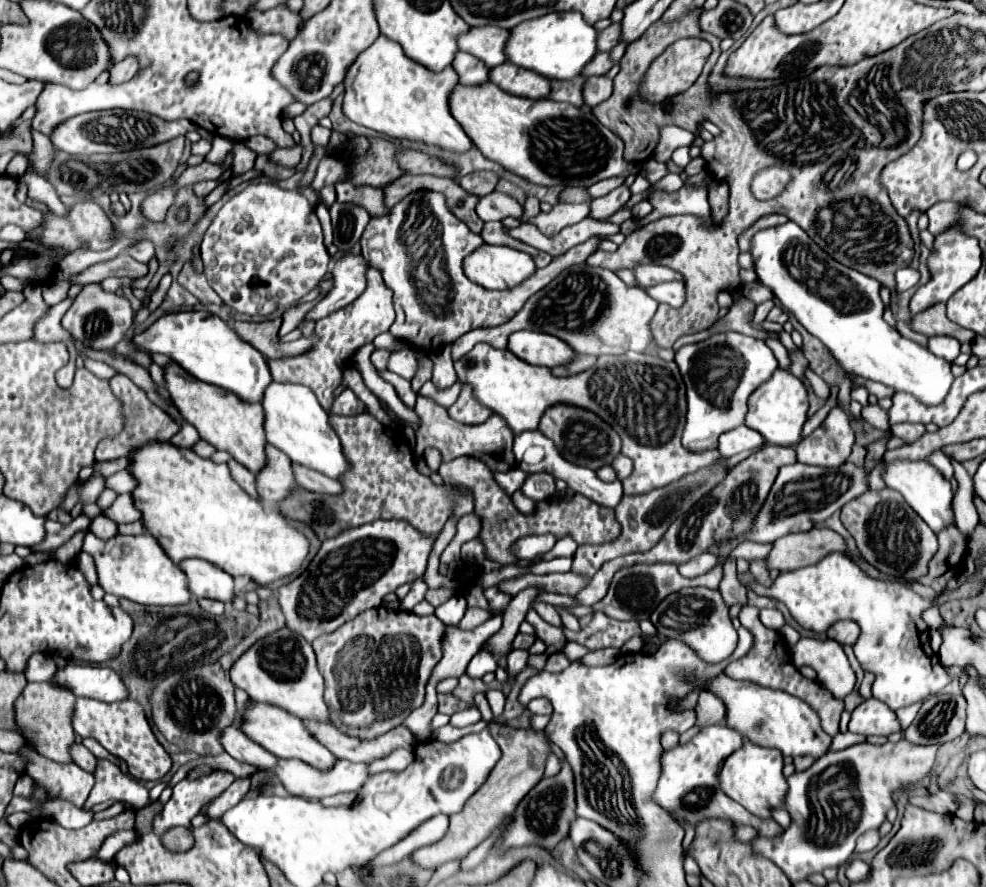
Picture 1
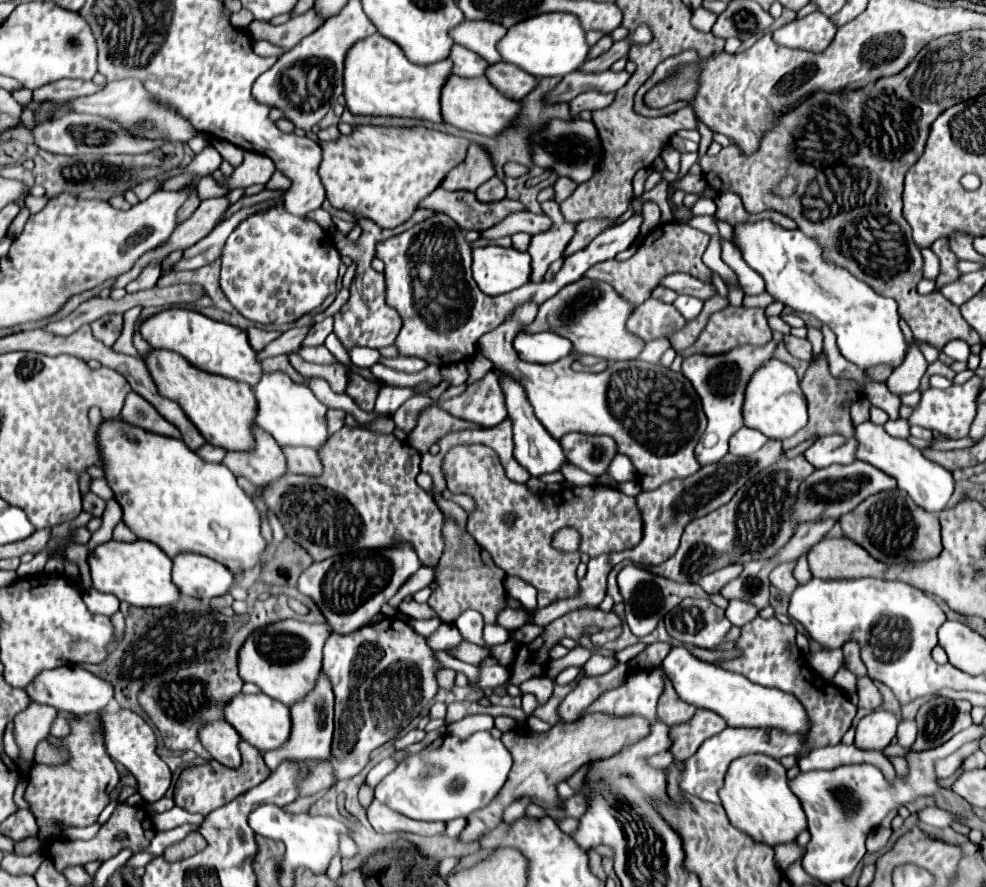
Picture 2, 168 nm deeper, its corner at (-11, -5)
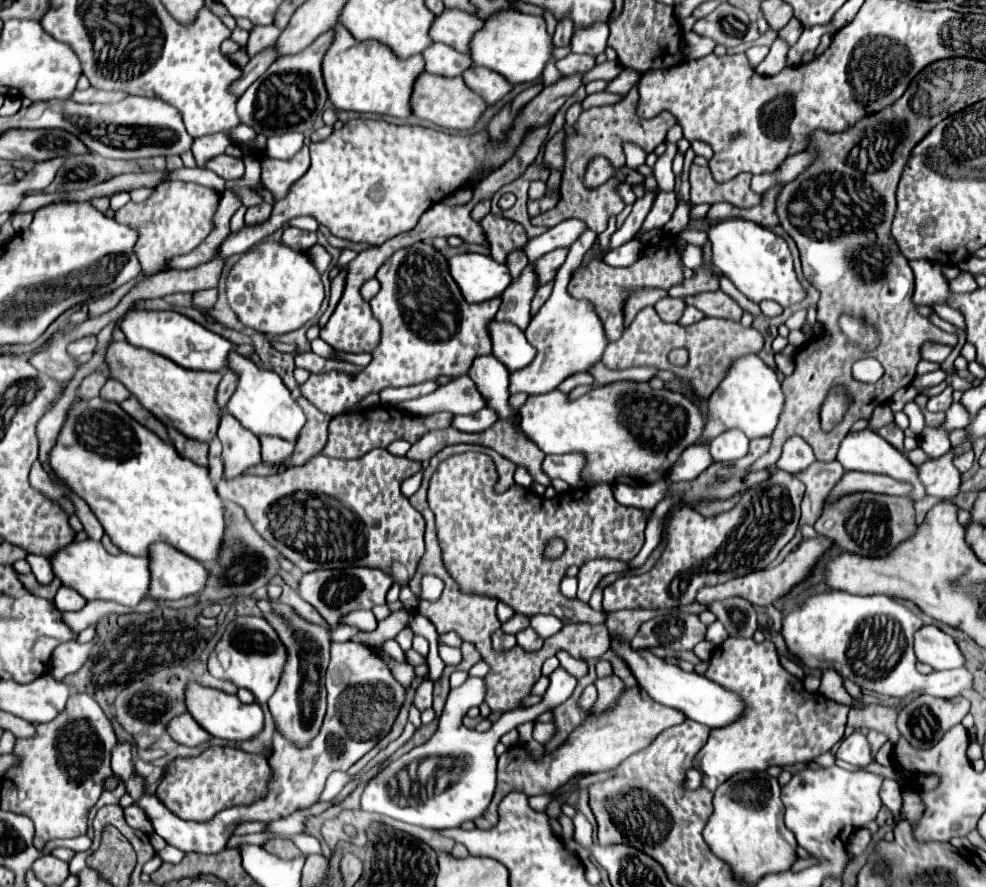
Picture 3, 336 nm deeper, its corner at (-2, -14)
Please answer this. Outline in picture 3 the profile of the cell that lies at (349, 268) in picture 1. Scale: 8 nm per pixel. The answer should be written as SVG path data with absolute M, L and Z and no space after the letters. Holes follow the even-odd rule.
M227 370L227 372L223 374L219 386L217 386L217 396L215 396L215 400L217 400L219 408L225 408L227 400L229 400L231 394L235 392L235 386L237 386L237 378L235 378L235 374L233 374L231 370Z

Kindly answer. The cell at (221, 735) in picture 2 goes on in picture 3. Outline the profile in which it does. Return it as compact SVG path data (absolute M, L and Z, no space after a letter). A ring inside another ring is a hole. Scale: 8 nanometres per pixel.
M187 712L179 714L177 718L173 718L167 724L167 734L175 742L185 744L185 746L199 746L199 744L205 744L211 738Z

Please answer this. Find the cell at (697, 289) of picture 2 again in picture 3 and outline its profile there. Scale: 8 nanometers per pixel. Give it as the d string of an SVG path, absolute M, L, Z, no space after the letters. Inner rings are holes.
M721 290L697 294L697 296L687 296L685 302L697 306L705 316L713 316L713 318L725 318L725 320L739 322L743 316L741 306Z

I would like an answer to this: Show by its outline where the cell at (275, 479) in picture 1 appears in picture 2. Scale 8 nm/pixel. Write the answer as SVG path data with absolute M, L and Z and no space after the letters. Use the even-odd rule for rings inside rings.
M256 427L256 453L226 453L222 465L236 477L246 477L256 487L268 487L288 473L282 447L276 445L268 433L262 433L260 427Z

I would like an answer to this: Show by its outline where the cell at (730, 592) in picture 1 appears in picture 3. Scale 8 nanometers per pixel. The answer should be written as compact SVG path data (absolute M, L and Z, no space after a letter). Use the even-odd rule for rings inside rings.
M713 622L713 624L707 628L705 640L711 642L711 644L717 648L717 646L723 644L723 640L727 640L727 630L723 630L723 624L721 624L721 622Z

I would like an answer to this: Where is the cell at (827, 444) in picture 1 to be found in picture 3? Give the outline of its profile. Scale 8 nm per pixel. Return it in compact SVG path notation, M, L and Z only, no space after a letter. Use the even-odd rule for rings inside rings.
M791 436L783 444L783 452L781 452L781 458L777 460L777 468L789 474L795 474L795 472L805 470L811 462L815 462L815 454L811 446L803 438Z

